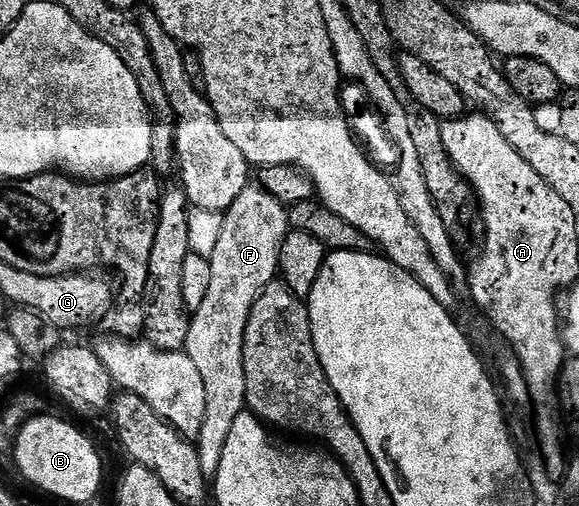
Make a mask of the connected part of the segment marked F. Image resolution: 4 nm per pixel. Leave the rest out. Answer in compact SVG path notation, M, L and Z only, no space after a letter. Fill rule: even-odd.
M247 185L232 201L232 205L222 215L223 229L220 239L210 256L212 265L212 282L208 294L200 304L200 309L192 312L188 341L184 348L186 355L192 357L196 369L200 369L200 377L204 380L204 394L208 403L204 405L204 440L206 448L201 448L202 469L207 477L218 471L220 457L224 453L224 445L228 441L228 429L232 429L232 421L246 407L246 382L244 381L244 333L248 325L248 317L254 302L260 293L275 282L278 275L278 258L287 231L291 230L288 209L272 193L263 187Z

